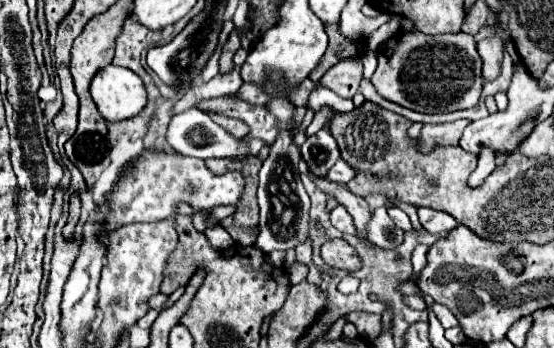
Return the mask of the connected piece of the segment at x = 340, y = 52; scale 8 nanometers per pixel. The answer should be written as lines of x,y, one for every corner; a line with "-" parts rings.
327,26
325,30
327,30
327,36
329,36
329,48
327,48
321,64
309,74
309,78
311,78
313,82
317,82
317,80
319,80
333,64
337,64
339,60
349,58
349,56
357,56
355,52
349,52
349,50
351,50
351,48
349,48
349,40
339,34
339,28
337,28
337,26

